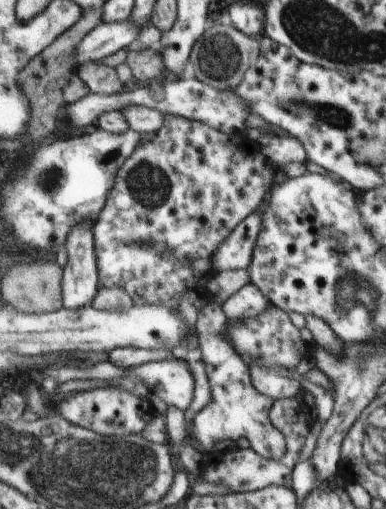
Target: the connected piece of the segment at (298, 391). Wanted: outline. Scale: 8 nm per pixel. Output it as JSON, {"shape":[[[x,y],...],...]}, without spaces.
{"shape":[[[253,363],[249,371],[254,388],[274,400],[298,398],[304,393],[299,378],[287,379],[275,367],[259,367]]]}

